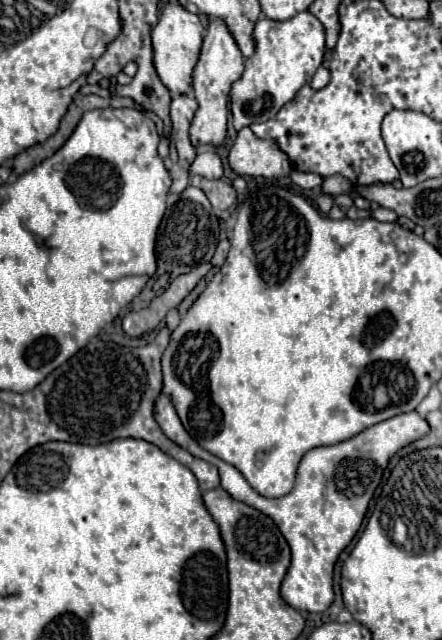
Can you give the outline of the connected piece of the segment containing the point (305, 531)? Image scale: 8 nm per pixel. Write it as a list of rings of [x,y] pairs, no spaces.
[[[164,393],[156,399],[154,417],[168,439],[172,439],[182,449],[190,451],[194,457],[200,457],[218,467],[220,487],[224,491],[234,495],[234,499],[262,511],[278,525],[280,533],[284,535],[284,539],[288,541],[290,551],[292,551],[292,561],[290,561],[290,567],[282,581],[280,595],[296,611],[308,611],[308,613],[322,613],[332,605],[332,601],[334,601],[334,591],[332,591],[334,563],[336,563],[338,555],[346,549],[346,545],[354,539],[356,531],[360,529],[368,503],[374,495],[374,489],[378,487],[378,483],[382,479],[380,473],[384,475],[384,469],[386,469],[390,457],[404,445],[426,435],[426,419],[420,417],[416,411],[410,411],[406,415],[396,415],[394,419],[376,423],[376,425],[368,427],[366,431],[362,431],[360,435],[356,435],[354,439],[342,441],[338,445],[316,447],[302,457],[298,471],[296,471],[294,489],[280,499],[268,499],[268,497],[262,497],[260,493],[256,493],[236,467],[218,459],[216,455],[208,453],[206,449],[198,447],[198,443],[194,443],[194,439],[190,439],[190,435],[184,431],[178,415],[174,411],[174,405],[170,403],[170,399]]]

